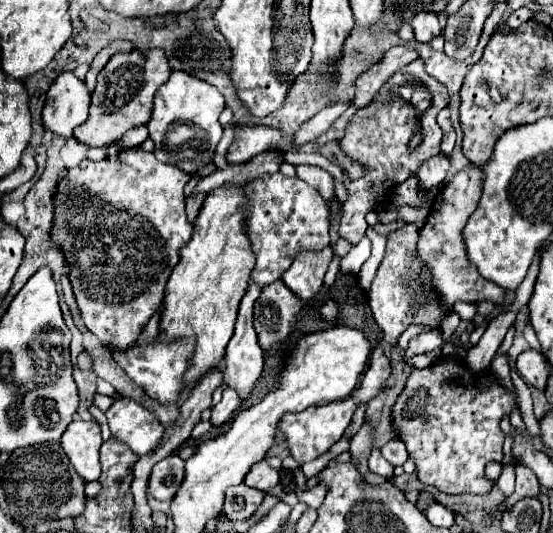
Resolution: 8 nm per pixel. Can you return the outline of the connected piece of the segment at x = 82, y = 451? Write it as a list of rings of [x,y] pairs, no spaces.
[[[72,421],[66,427],[60,443],[76,473],[84,481],[96,481],[100,477],[98,451],[102,445],[102,437],[100,425],[96,421]]]

